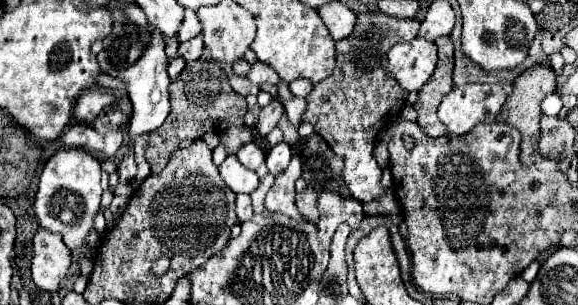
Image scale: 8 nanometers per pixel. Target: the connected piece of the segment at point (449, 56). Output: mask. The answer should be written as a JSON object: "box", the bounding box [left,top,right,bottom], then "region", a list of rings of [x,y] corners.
{"box":[415,37,453,137],"region":[[[441,37],[435,41],[439,49],[439,63],[435,73],[429,77],[429,81],[421,87],[419,99],[415,101],[415,111],[419,113],[417,123],[419,127],[431,135],[441,137],[445,135],[447,127],[437,117],[437,107],[441,99],[453,89],[453,41],[449,37]]]}

